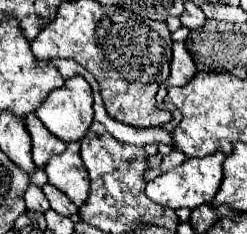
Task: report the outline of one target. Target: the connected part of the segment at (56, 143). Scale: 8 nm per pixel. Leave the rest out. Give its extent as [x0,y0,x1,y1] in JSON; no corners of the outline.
[26,114,66,168]

